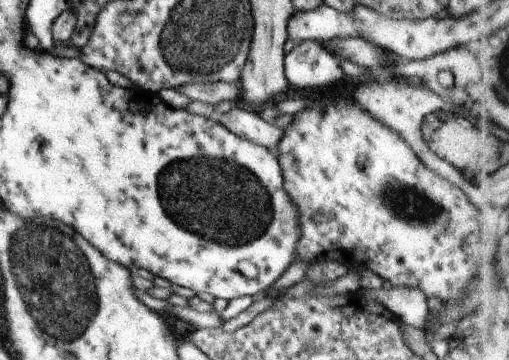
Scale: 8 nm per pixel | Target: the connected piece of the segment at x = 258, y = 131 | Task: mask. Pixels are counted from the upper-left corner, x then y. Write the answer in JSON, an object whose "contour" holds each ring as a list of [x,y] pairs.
{"contour":[[[234,107],[215,119],[240,139],[251,141],[264,149],[276,147],[284,135],[282,128],[267,123],[257,112],[246,108]]]}

